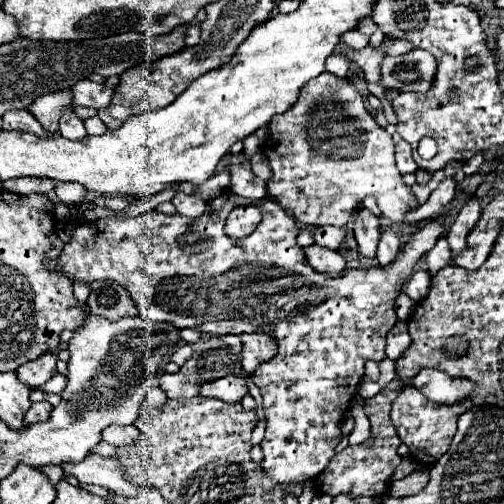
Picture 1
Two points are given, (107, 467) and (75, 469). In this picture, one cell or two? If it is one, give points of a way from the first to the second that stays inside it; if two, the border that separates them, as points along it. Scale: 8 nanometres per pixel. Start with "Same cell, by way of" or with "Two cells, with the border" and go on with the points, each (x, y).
Same cell, by way of (91, 470)

